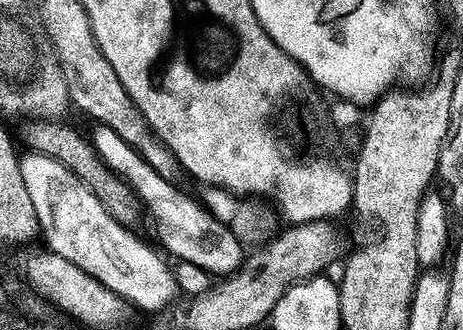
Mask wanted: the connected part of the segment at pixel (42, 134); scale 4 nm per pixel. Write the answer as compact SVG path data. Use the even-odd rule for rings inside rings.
M43 118L37 119L33 123L36 125L28 132L27 147L62 162L92 191L94 198L98 198L98 202L102 202L102 206L106 206L106 214L110 214L110 218L114 218L122 226L135 229L137 227L136 223L140 220L140 212L142 216L142 205L140 199L136 197L134 189L129 186L124 177L106 167L102 162L102 158L96 152L96 148L93 147L91 139L85 133L83 136L78 129L60 123L64 122Z

